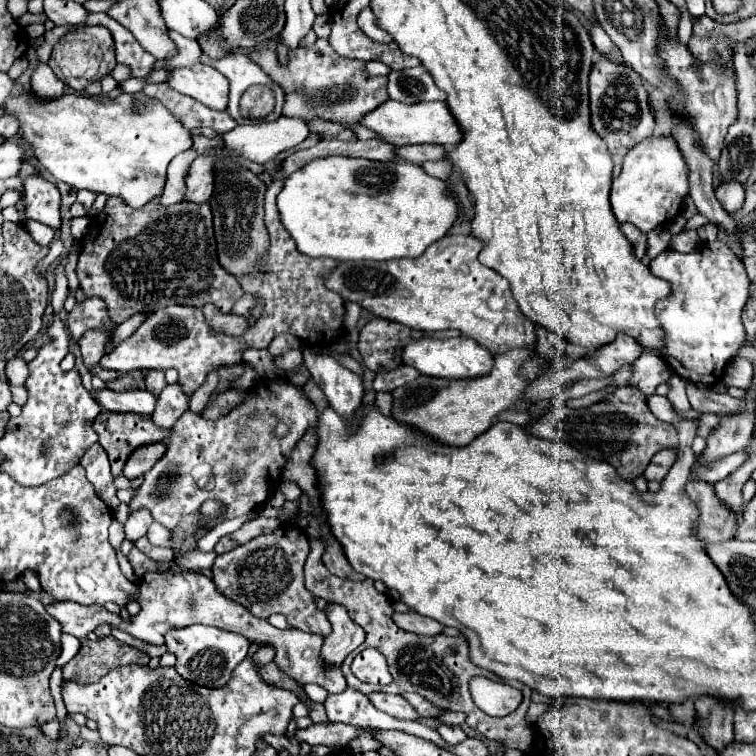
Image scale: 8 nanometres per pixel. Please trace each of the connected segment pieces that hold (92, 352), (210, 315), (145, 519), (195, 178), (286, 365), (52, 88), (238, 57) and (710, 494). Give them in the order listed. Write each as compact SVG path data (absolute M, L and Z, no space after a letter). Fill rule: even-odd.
M89 331L81 337L79 341L79 347L81 347L81 355L83 355L83 363L85 367L97 367L99 365L99 359L105 355L105 333L97 333L95 331Z
M205 305L203 307L203 315L207 319L207 323L215 329L215 331L223 331L229 333L231 337L245 333L245 329L249 327L247 320L243 316L235 314L219 313L213 305Z
M141 507L141 509L131 511L129 519L125 523L125 537L135 543L137 539L141 539L147 533L147 529L149 529L151 523L153 523L153 517L151 517L149 509Z
M201 155L191 163L189 175L185 179L185 195L183 201L191 201L191 203L205 203L211 197L213 191L213 155Z
M295 349L295 351L287 351L285 355L277 357L277 359L275 359L275 363L277 363L277 367L279 367L279 369L283 369L283 371L291 373L291 371L295 371L299 365L303 365L303 355L301 355L301 351L299 351L299 349Z
M37 65L35 73L31 77L31 95L37 97L37 101L51 101L61 97L65 91L63 81L57 79L57 75L49 69L49 65Z
M203 53L200 61L217 69L223 75L227 75L230 85L229 109L239 109L239 99L241 99L243 91L247 87L259 83L259 85L267 85L275 93L275 109L263 121L270 122L281 117L283 102L285 102L283 90L274 81L271 81L271 77L263 69L253 65L245 55L235 53L235 55L229 55L225 59L213 60Z
M687 481L687 495L697 503L697 507L701 511L701 517L699 517L699 525L701 525L699 527L699 533L701 533L701 539L705 539L707 543L723 543L723 541L735 539L739 517L725 503L721 503L717 499L713 485L709 485L709 483L697 483L697 481Z

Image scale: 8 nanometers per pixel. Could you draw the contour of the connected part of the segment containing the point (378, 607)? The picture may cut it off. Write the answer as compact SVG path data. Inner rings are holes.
M309 539L311 541L311 551L309 551L309 557L307 557L307 563L305 563L305 587L325 599L327 603L339 603L347 609L349 617L365 629L367 637L365 641L351 652L345 659L345 663L341 665L341 671L343 671L343 677L347 681L347 685L351 689L357 689L361 693L373 693L373 691L387 691L387 693L395 693L395 695L401 695L401 693L419 693L423 699L427 699L431 705L439 707L439 709L449 709L449 711L461 711L467 715L465 723L479 731L485 739L489 741L497 741L509 749L517 749L517 751L529 751L531 745L533 745L533 729L531 725L525 721L525 713L527 713L527 707L531 703L531 689L527 685L521 685L519 681L513 681L513 687L519 689L523 693L523 701L521 705L509 713L507 717L501 717L501 719L495 719L495 717L489 717L485 715L471 699L471 693L469 693L469 681L477 675L483 675L487 679L493 677L493 673L489 673L487 669L477 669L471 659L469 659L469 645L465 641L465 637L447 637L447 635L433 635L433 637L425 637L425 635L413 635L413 633L405 633L403 629L399 629L393 621L391 621L391 601L385 597L385 593L379 593L375 587L373 587L373 581L371 579L365 579L365 581L349 581L349 579L341 579L333 573L327 571L327 567L323 565L321 561L321 555L323 555L323 539ZM367 647L373 647L373 649L379 649L385 659L387 659L387 665L389 665L389 671L393 675L393 683L391 685L369 685L369 683L361 683L353 673L351 673L351 663L355 656L363 649Z

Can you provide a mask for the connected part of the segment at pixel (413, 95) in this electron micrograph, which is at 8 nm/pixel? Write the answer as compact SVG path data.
M419 65L413 69L391 71L389 75L389 97L401 103L421 103L421 101L445 101L447 93L441 91L431 73Z

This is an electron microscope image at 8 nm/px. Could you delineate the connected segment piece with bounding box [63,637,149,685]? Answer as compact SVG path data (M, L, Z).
M101 637L97 641L81 639L81 649L63 667L63 681L95 683L109 671L123 665L147 665L147 653L127 647L113 637Z

